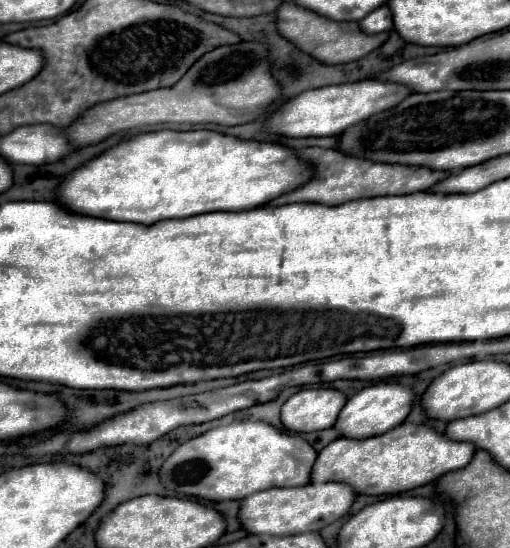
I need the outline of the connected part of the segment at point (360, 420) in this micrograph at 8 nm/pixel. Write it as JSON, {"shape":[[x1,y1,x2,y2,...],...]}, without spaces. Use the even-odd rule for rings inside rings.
{"shape":[[380,382,380,384,368,386,360,392,356,392,352,398,348,398,344,408,340,410,340,416,334,424,334,428,340,432,340,436,352,438,352,440,380,436,380,434,384,434,404,422,404,418,412,410,412,400,414,400,414,392,406,386,400,386,400,384]]}

